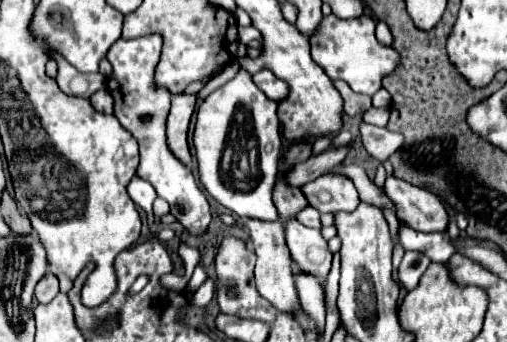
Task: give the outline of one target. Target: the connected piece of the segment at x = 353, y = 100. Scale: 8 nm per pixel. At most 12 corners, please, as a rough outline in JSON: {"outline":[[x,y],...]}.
{"outline":[[335,81],[347,115],[363,113],[371,99],[357,95],[347,83]]}

